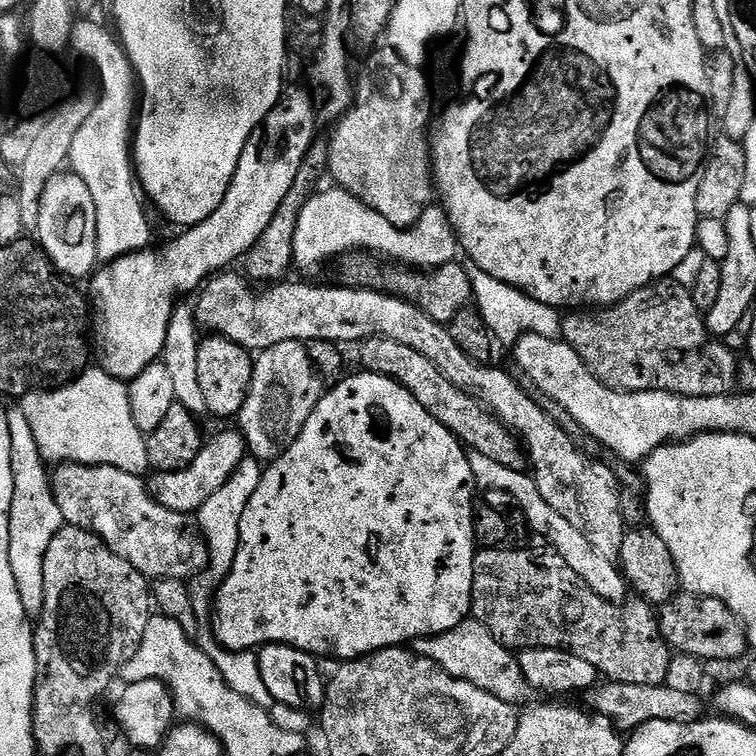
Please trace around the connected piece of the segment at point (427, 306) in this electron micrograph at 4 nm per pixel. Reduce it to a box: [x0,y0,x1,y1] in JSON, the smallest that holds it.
[342,250,473,326]

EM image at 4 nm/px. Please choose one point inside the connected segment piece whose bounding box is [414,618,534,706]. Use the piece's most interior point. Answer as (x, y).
(469, 652)

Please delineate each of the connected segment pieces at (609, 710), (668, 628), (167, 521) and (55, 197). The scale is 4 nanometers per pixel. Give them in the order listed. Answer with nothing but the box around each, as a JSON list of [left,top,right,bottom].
[[590,682,705,734],[658,590,750,662],[50,464,208,582],[35,170,98,282]]

